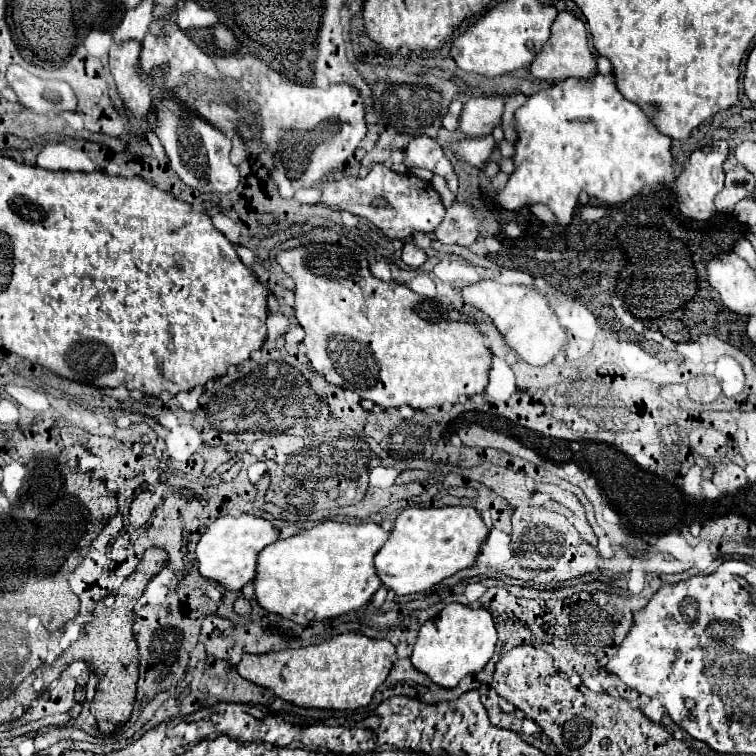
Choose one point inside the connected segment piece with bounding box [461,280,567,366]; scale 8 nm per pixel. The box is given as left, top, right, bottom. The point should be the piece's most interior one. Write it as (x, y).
(514, 310)

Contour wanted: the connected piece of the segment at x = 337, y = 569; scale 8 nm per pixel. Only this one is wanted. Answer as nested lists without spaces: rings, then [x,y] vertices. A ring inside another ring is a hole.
[[[321,522],[287,540],[269,544],[259,554],[259,572],[255,576],[259,606],[297,624],[359,610],[381,586],[373,558],[389,534],[375,522]]]

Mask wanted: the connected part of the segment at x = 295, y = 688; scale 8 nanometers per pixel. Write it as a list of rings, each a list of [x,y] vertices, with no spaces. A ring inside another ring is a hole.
[[[345,632],[323,644],[265,654],[243,654],[237,672],[303,708],[355,710],[371,702],[375,690],[385,682],[393,660],[395,646],[389,640],[375,640],[361,632]]]

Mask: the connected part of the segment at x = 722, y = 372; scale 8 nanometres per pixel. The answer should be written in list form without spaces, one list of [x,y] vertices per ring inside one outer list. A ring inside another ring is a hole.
[[[721,356],[715,366],[715,378],[719,380],[725,396],[737,396],[739,392],[743,392],[745,374],[741,364],[735,358]]]

